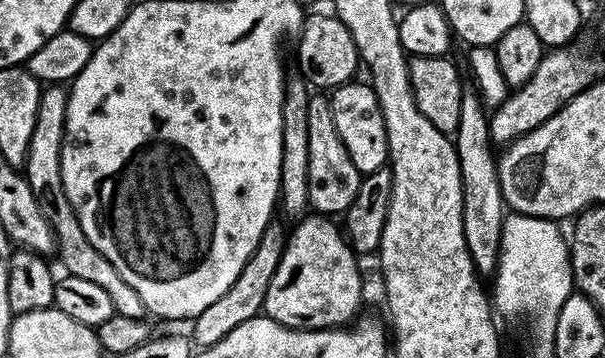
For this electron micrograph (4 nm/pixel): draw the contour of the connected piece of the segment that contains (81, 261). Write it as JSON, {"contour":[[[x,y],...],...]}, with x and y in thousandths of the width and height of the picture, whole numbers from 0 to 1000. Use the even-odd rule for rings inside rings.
{"contour":[[[81,237],[73,246],[64,271],[64,304],[58,316],[58,363],[51,369],[51,405],[45,416],[45,439],[38,486],[51,517],[51,539],[58,539],[58,561],[64,573],[64,595],[84,628],[91,670],[91,712],[101,721],[106,754],[124,774],[139,774],[164,796],[183,830],[188,872],[203,885],[240,891],[243,872],[236,852],[236,830],[197,774],[197,751],[144,673],[144,651],[137,651],[137,628],[131,628],[131,606],[124,595],[124,573],[117,573],[117,550],[111,550],[111,528],[104,528],[101,492],[101,419],[107,391],[107,330],[111,327],[112,251],[101,237]]]}

